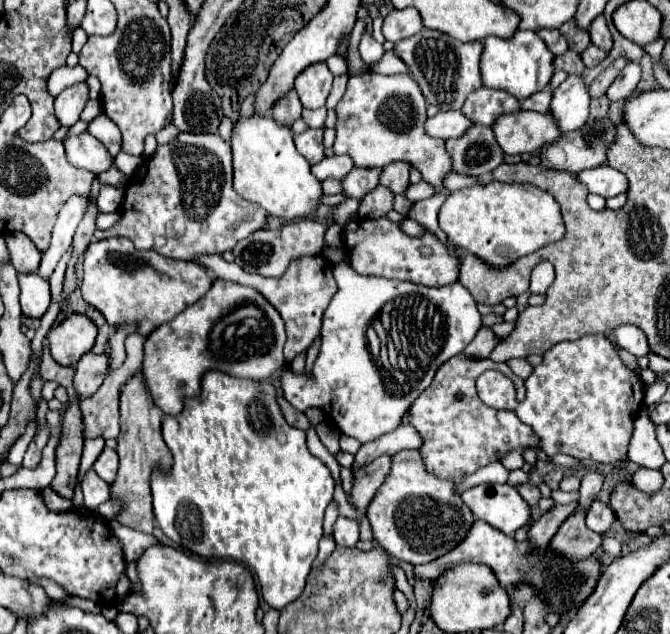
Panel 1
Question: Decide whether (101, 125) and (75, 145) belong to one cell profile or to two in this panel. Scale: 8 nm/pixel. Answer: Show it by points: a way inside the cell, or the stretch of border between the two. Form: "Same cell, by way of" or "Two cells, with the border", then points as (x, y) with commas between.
Two cells, with the border (86, 131), (90, 132), (92, 135), (96, 135), (96, 137), (106, 146), (106, 149), (109, 151), (109, 154), (112, 157), (114, 157)

